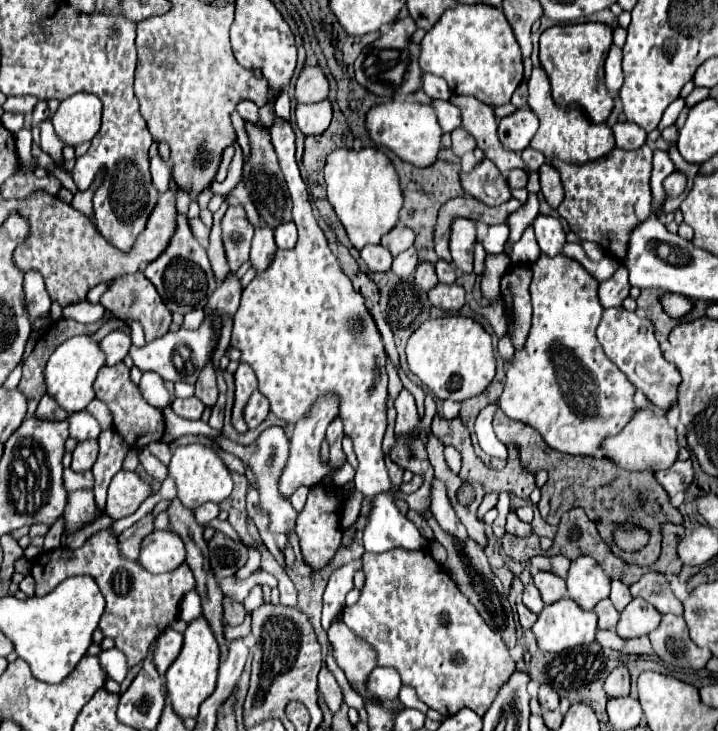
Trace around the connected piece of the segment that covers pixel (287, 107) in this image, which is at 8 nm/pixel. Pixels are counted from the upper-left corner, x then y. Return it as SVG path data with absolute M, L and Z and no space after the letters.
M281 93L275 102L275 113L289 121L291 111L291 101L287 93Z

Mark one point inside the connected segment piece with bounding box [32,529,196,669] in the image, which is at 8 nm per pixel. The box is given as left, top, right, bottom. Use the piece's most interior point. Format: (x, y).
(140, 606)

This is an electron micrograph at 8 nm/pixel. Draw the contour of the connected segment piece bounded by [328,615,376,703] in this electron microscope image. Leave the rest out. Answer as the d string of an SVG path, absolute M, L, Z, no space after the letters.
M340 615L332 621L332 625L328 629L328 639L334 647L334 657L340 665L340 669L346 673L350 685L354 687L354 691L358 691L370 703L370 699L374 699L374 697L364 693L364 681L366 681L368 673L376 667L376 663L372 663L372 651L368 651L368 645L360 643L360 639L356 639L356 635L352 635L352 631L348 631L348 627L342 623Z

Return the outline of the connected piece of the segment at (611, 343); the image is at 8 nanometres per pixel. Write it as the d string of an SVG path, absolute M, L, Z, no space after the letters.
M624 307L606 309L596 335L600 345L604 347L604 353L620 367L620 371L630 379L630 383L640 389L660 411L666 411L672 403L676 403L680 373L676 371L676 365L668 363L662 357L650 319L638 317L636 313L626 311Z

